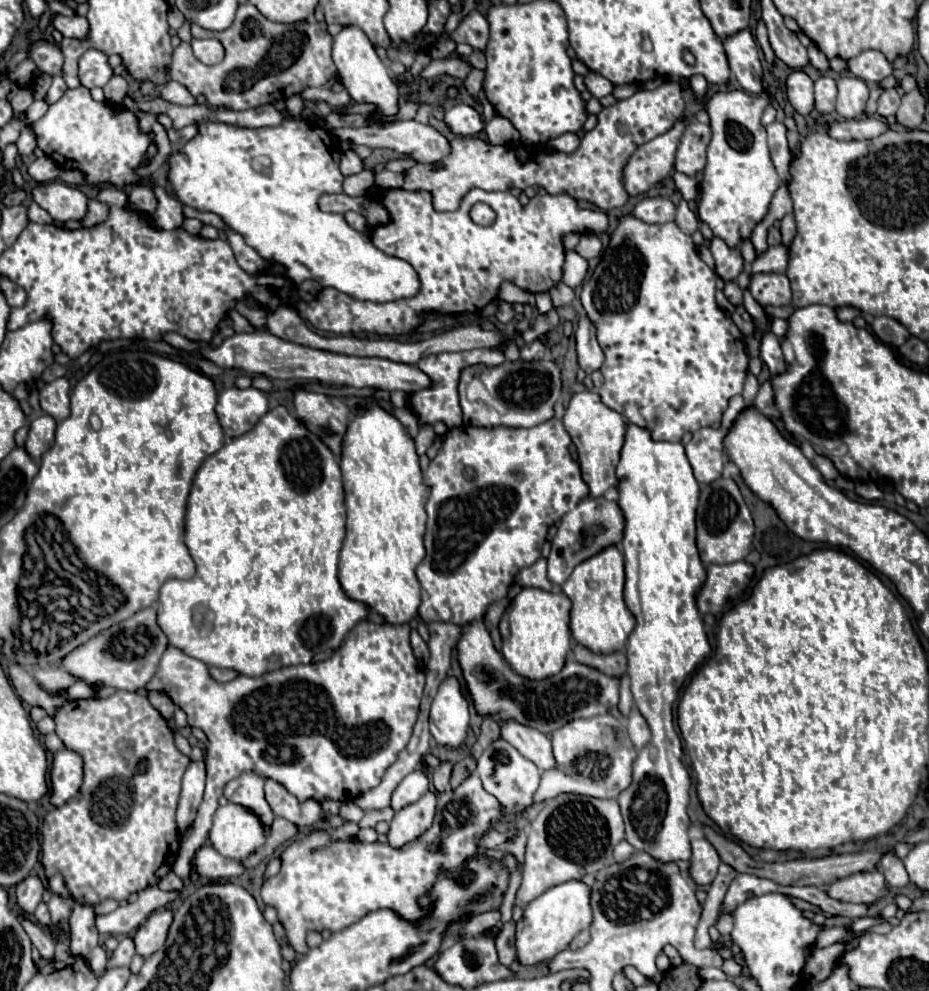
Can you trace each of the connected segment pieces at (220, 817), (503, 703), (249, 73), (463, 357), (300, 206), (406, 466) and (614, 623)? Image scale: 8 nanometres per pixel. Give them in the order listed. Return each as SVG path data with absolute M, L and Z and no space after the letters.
M224 804L214 814L210 828L212 846L226 858L244 860L248 854L258 850L268 836L268 828L262 824L258 814L240 806Z
M474 622L462 628L462 638L458 642L458 658L476 712L492 714L496 722L512 718L518 720L520 724L550 734L574 718L600 716L606 714L610 708L618 706L618 698L620 698L618 678L606 676L604 672L578 664L576 660L566 662L562 672L540 682L532 682L514 674L514 670L504 662L502 654L496 652L484 622Z
M240 4L234 24L228 30L212 32L192 24L194 38L218 38L226 48L224 62L206 66L194 54L190 44L182 42L172 54L170 78L184 84L194 96L204 94L210 104L230 110L248 110L272 104L300 94L310 86L324 86L332 78L340 78L332 58L332 36L324 22L278 24L264 18L252 4Z
M476 348L476 350L468 350L468 352L442 352L442 354L430 354L424 356L418 362L418 368L422 372L426 372L432 380L434 386L428 390L420 390L416 394L410 396L410 404L414 406L414 412L420 418L420 424L434 424L434 422L444 422L448 428L454 426L462 426L462 410L458 404L458 378L460 378L460 370L470 366L470 364L486 364L486 366L498 366L502 364L504 354L498 350L488 350L488 348Z
M284 120L280 126L264 128L244 128L224 122L196 122L196 126L198 134L180 152L170 156L170 182L182 204L218 214L264 260L282 264L294 284L314 278L320 286L332 286L356 300L372 302L400 300L418 292L420 280L410 264L374 248L370 238L348 226L342 214L326 214L318 208L318 198L324 192L342 192L344 182L338 168L340 148L328 130L308 120Z
M374 404L374 406L366 406L360 408L358 414L352 418L352 422L346 428L346 434L342 438L342 452L340 452L340 469L342 478L344 478L344 492L346 492L346 510L348 510L348 520L346 520L346 538L340 551L340 564L338 564L338 578L340 584L344 588L344 592L354 598L354 600L362 600L366 602L374 612L382 614L386 618L386 622L390 624L404 624L410 622L420 606L420 584L416 580L416 566L424 560L424 526L426 526L426 510L424 504L430 496L430 486L424 482L424 474L420 468L420 458L416 454L416 446L414 446L414 438L408 434L408 428L388 410L384 410L382 406Z
M608 546L574 568L562 584L562 592L572 602L570 632L578 644L586 644L592 652L624 650L624 644L634 630L634 616L624 602L624 556L618 546Z

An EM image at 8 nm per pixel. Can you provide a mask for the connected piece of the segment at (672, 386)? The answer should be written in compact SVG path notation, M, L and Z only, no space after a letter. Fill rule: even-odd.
M634 216L620 220L602 262L582 286L582 306L596 324L596 336L606 356L600 368L604 384L598 394L628 422L650 428L654 440L678 442L684 432L720 422L728 400L742 394L748 376L746 346L738 326L718 308L714 292L714 272L700 260L692 238L676 222L646 224Z

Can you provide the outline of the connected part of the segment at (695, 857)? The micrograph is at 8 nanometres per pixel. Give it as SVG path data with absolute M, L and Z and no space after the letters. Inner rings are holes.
M692 840L692 858L690 858L690 876L698 886L706 886L716 878L720 866L720 856L714 846L706 840Z

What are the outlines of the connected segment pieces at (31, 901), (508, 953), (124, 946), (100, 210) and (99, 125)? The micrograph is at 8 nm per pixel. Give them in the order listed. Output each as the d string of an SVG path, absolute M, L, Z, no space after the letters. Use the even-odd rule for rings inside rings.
M28 876L16 886L16 902L24 914L34 914L36 906L42 902L44 886L42 880L36 876Z
M506 922L502 926L502 930L496 936L496 948L502 964L510 966L512 962L516 962L516 924L514 922Z
M126 936L126 938L120 940L118 948L112 952L112 956L110 956L110 960L108 960L108 966L110 966L110 968L112 968L114 964L118 964L118 966L128 966L134 954L136 954L134 938L132 938L132 936Z
M88 200L88 212L80 220L80 224L82 226L94 226L94 224L100 224L104 218L106 218L106 206L98 204L98 200Z
M80 86L76 90L66 90L64 96L50 104L48 112L32 124L26 124L36 134L38 146L54 162L64 168L78 168L88 176L90 184L110 182L114 186L132 184L138 180L134 168L142 164L142 156L154 140L154 134L146 136L138 132L138 120L132 112L120 110L110 102L94 102L90 90Z

